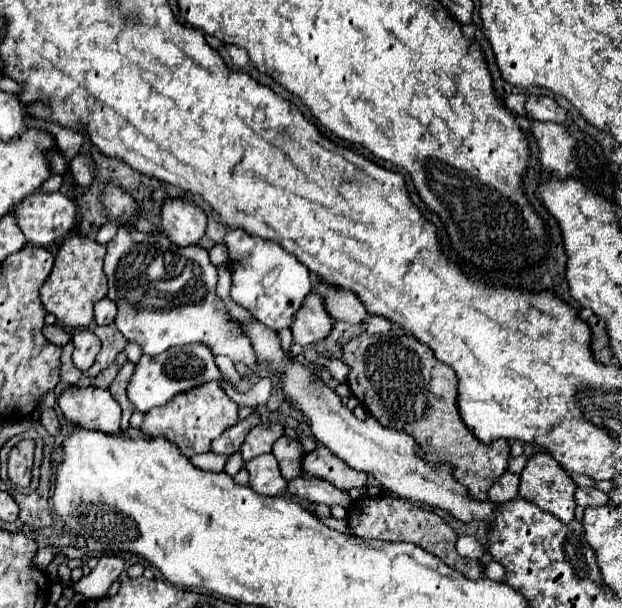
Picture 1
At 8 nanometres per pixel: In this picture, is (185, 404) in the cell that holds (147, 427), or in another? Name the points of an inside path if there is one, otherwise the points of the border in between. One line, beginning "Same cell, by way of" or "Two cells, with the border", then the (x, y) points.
Same cell, by way of (177, 416)

